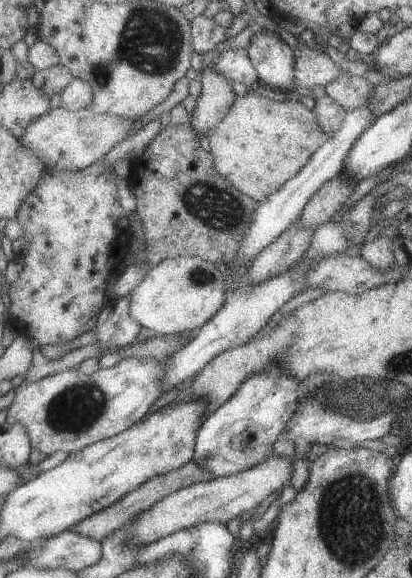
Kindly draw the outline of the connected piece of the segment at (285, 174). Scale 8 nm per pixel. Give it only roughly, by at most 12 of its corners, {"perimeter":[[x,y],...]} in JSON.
{"perimeter":[[251,87],[207,137],[216,171],[264,202],[332,135]]}

